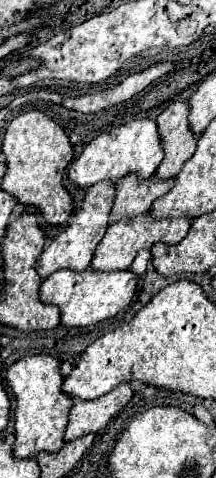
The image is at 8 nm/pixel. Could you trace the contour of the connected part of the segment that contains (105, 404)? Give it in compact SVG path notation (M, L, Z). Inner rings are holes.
M125 381L115 389L111 389L105 397L91 399L91 401L75 399L65 429L65 441L73 441L87 433L101 431L131 401L131 397L133 397L131 383Z

